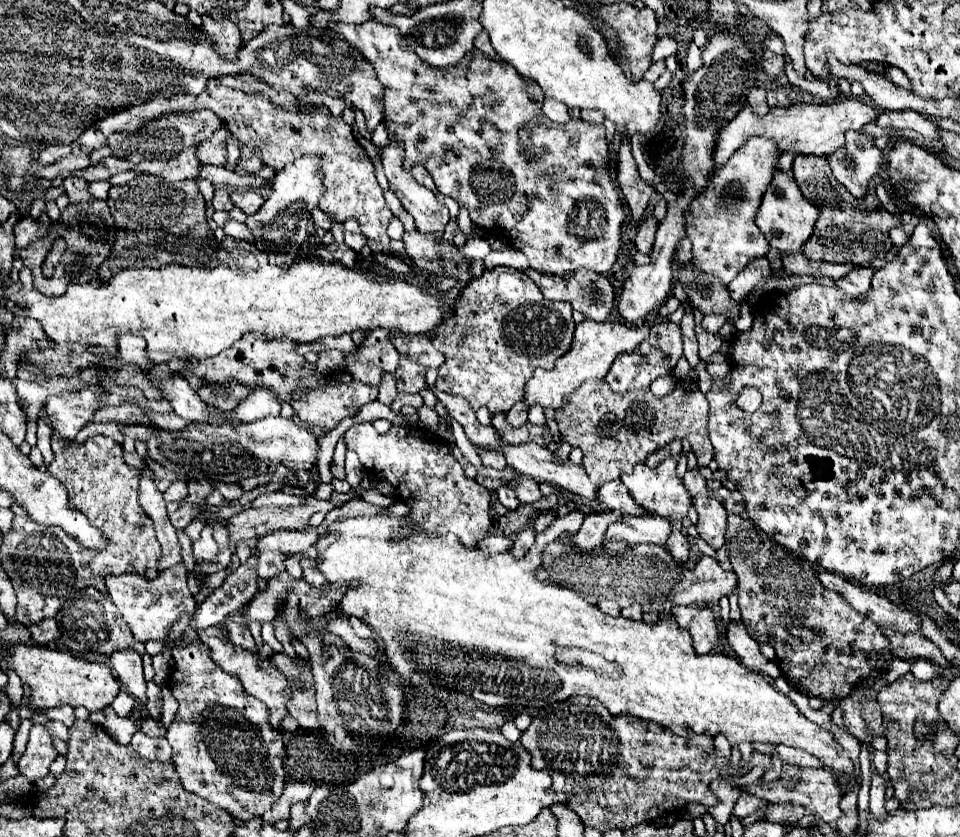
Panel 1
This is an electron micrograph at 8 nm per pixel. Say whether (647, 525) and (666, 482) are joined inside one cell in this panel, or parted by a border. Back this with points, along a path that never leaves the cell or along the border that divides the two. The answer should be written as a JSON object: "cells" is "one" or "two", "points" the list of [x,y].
{"cells":"two","points":[[649,515],[658,515],[667,518],[669,521],[671,521],[672,532],[671,535],[669,535],[665,547]]}

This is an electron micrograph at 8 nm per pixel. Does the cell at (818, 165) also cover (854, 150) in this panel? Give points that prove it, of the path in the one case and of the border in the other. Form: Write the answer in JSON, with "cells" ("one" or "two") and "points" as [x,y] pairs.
{"cells":"two","points":[[827,155],[836,180],[843,184],[856,198],[864,198],[870,180],[878,175]]}

